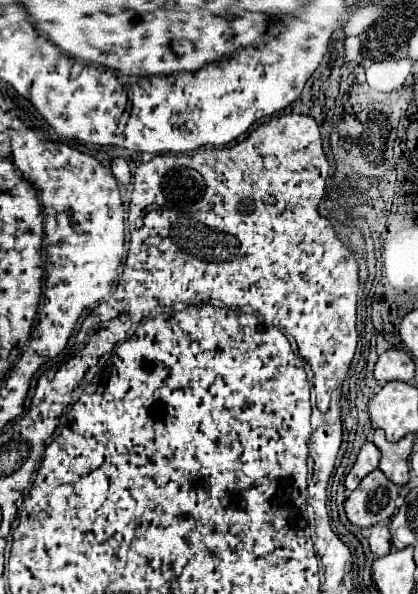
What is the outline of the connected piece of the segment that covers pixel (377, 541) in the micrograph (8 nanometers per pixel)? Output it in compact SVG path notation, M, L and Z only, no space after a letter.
M376 523L368 531L370 531L368 543L370 543L370 549L372 549L372 553L376 557L382 557L382 555L392 551L392 541L390 541L390 529L388 529L388 525Z

